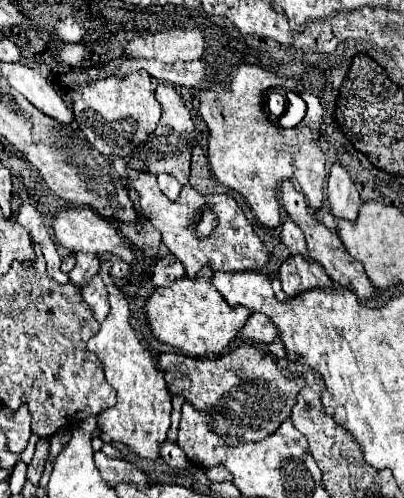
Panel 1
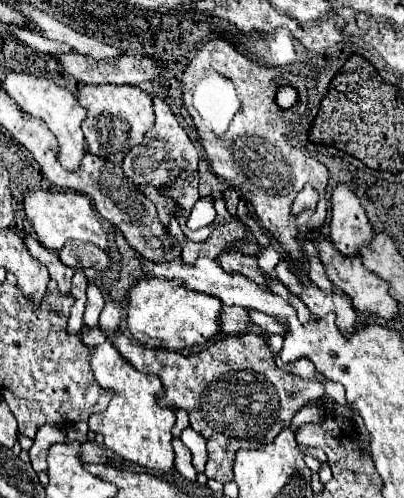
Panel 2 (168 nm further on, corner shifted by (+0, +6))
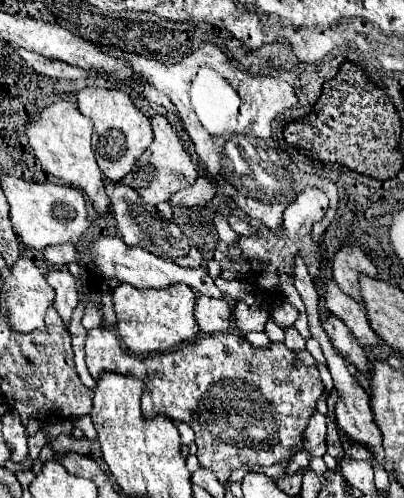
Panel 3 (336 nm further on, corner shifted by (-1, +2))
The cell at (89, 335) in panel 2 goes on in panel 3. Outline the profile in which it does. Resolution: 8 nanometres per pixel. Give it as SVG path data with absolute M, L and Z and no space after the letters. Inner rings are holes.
M100 326L86 334L86 366L92 378L98 378L102 370L110 370L146 382L148 390L142 396L144 416L152 418L156 414L166 414L176 422L190 424L196 434L196 456L202 468L212 470L220 482L226 482L232 470L246 464L272 466L290 458L292 450L302 446L302 430L316 410L316 400L324 392L318 370L304 366L282 342L274 342L270 348L254 348L246 338L236 334L210 334L196 338L178 350L136 356L120 346L116 332Z

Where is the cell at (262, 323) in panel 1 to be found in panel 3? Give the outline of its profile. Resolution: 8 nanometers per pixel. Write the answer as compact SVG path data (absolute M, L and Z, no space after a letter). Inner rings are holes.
M198 296L196 298L196 320L204 334L216 334L216 332L228 332L228 328L234 322L234 314L226 300Z

